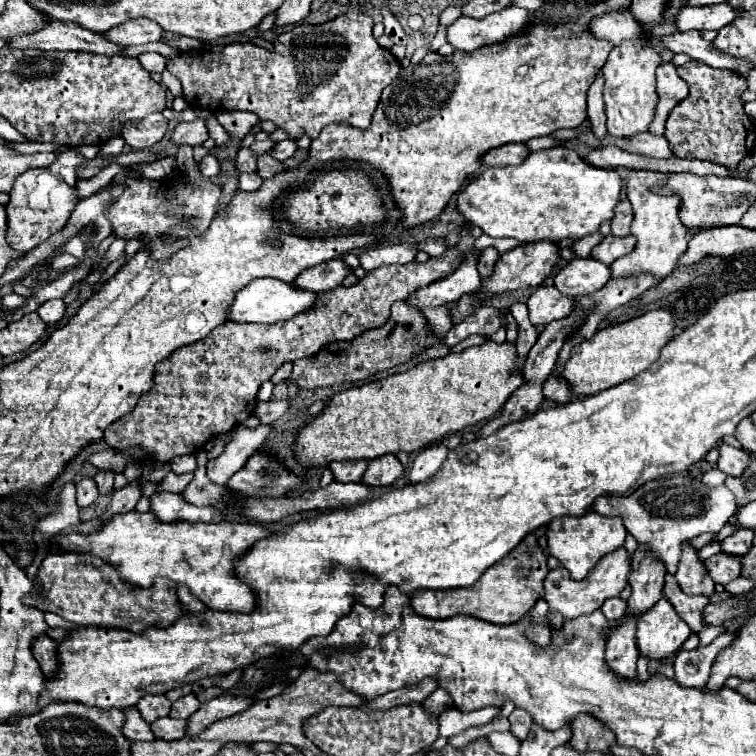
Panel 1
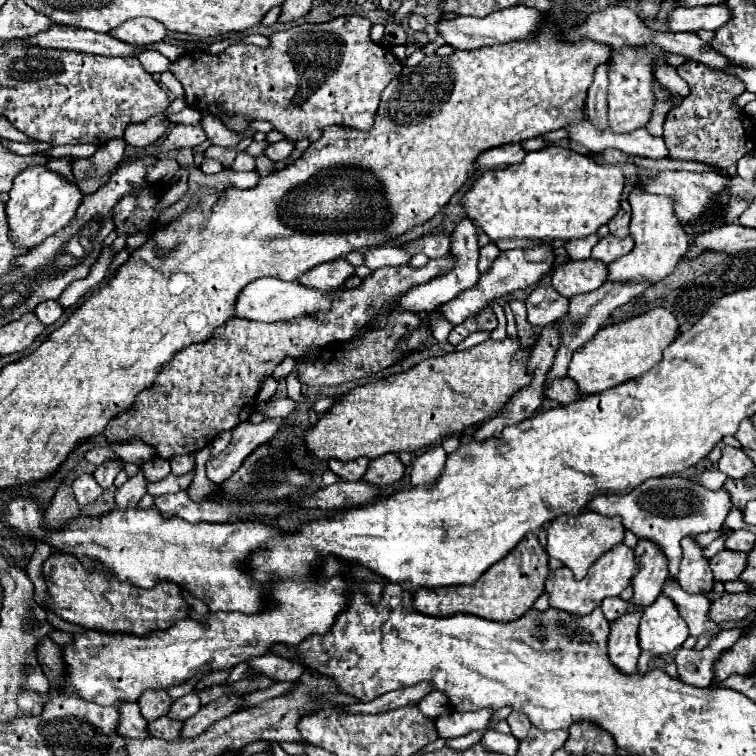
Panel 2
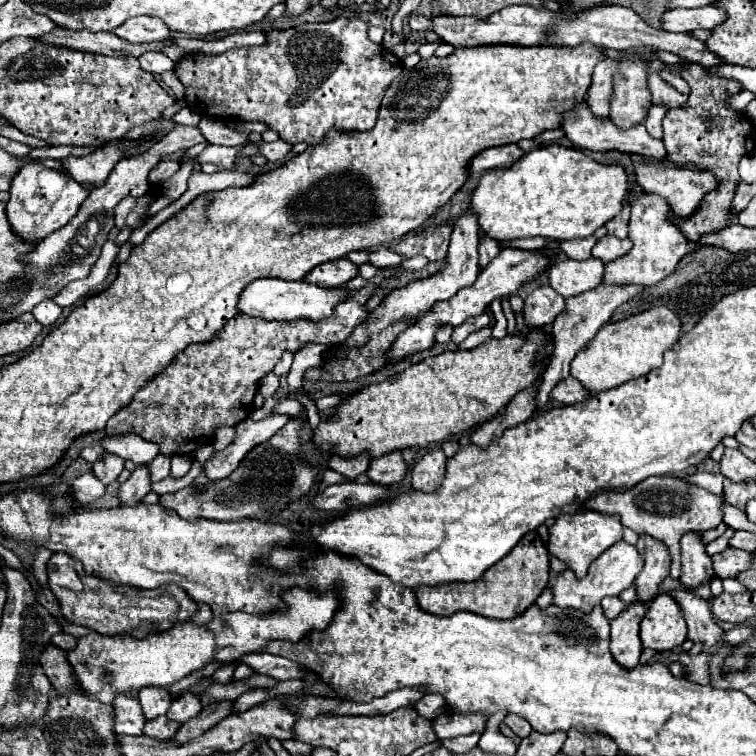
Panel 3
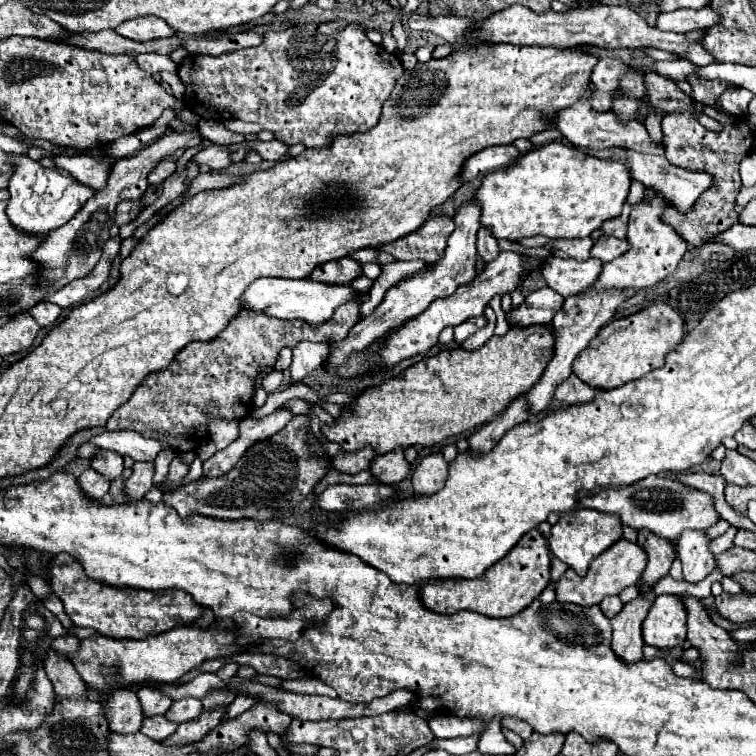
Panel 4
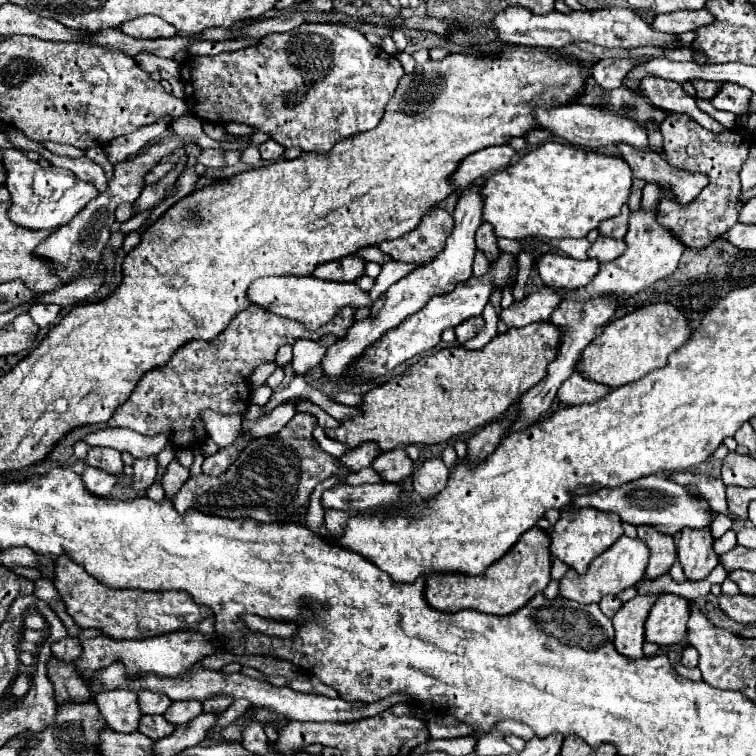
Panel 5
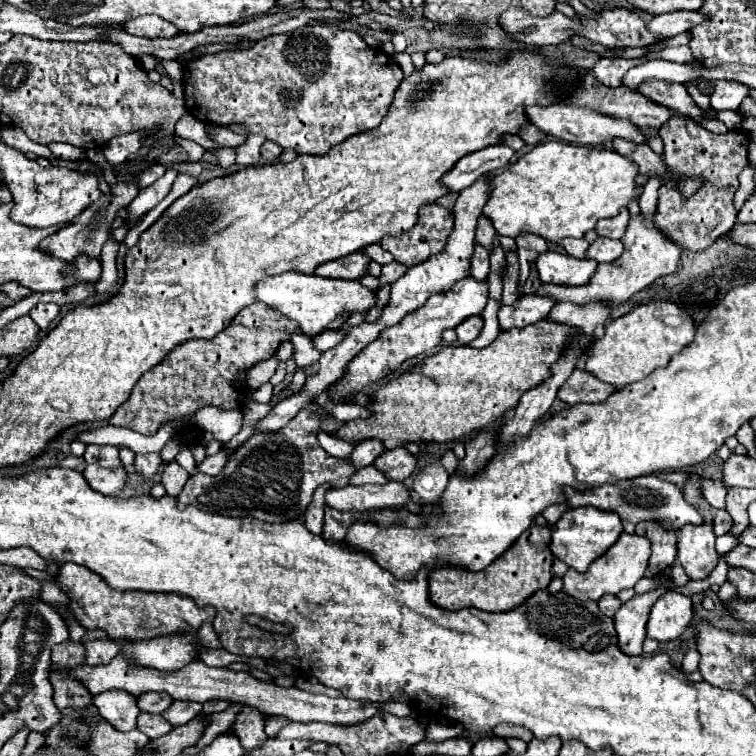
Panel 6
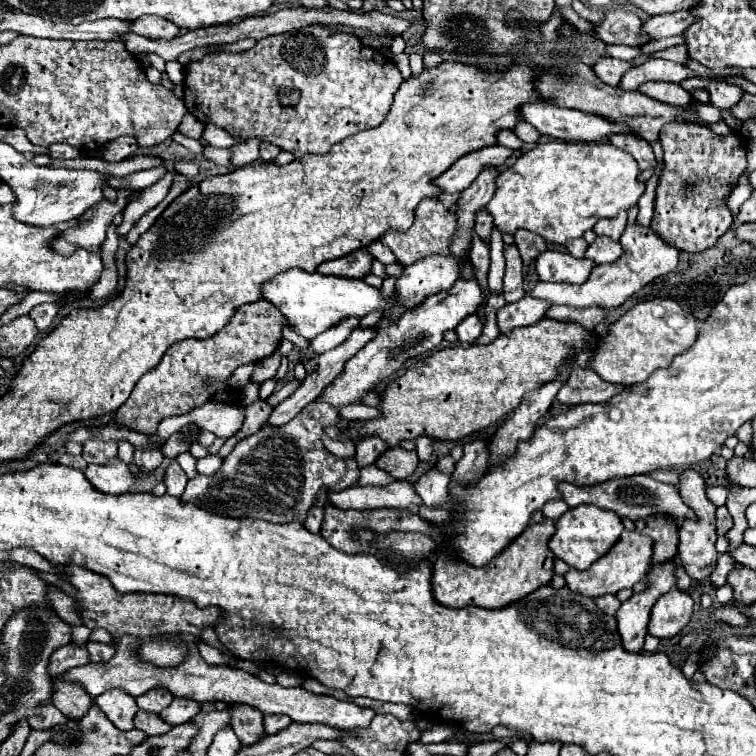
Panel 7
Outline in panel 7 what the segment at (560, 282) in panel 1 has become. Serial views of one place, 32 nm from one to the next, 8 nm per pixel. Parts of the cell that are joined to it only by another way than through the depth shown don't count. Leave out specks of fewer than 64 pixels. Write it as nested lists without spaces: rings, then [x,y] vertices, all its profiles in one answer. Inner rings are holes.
[[[546,250],[536,260],[536,270],[542,282],[566,282],[584,284],[594,268],[592,260],[574,258],[564,252]]]

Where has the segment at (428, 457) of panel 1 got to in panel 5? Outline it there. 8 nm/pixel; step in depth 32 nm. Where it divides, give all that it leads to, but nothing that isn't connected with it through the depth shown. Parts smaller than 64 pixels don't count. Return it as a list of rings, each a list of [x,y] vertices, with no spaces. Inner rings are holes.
[[[428,458],[424,460],[424,464],[414,472],[412,482],[414,482],[414,490],[422,496],[422,498],[430,498],[436,496],[438,492],[444,490],[446,480],[448,480],[450,470],[446,468],[446,464],[442,462],[442,458]]]

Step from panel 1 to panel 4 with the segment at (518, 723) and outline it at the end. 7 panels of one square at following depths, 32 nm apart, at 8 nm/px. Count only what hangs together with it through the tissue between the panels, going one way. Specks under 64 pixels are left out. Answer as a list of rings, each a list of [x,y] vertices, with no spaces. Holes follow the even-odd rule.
[[[508,716],[508,718],[504,718],[502,720],[502,726],[504,728],[510,728],[512,732],[516,732],[522,740],[526,740],[526,736],[530,736],[532,734],[532,728],[530,728],[530,724],[526,724],[524,720],[520,720],[520,718],[514,718],[514,716]]]

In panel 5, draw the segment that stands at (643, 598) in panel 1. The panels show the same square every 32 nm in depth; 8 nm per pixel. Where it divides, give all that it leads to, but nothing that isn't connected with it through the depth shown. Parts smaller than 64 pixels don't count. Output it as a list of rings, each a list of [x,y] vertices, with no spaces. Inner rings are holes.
[[[638,526],[638,538],[650,548],[650,560],[646,566],[646,580],[656,580],[670,570],[676,560],[676,544],[672,536],[662,536],[650,526]]]

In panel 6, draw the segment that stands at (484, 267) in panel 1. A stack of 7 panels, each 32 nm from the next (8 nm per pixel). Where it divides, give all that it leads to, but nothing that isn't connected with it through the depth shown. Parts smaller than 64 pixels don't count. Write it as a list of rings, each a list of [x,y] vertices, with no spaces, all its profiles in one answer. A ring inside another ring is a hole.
[[[480,216],[478,228],[476,228],[476,242],[478,242],[480,246],[484,246],[488,252],[492,252],[492,248],[494,248],[494,234],[496,234],[496,232],[494,232],[490,220],[484,218],[484,216]]]

